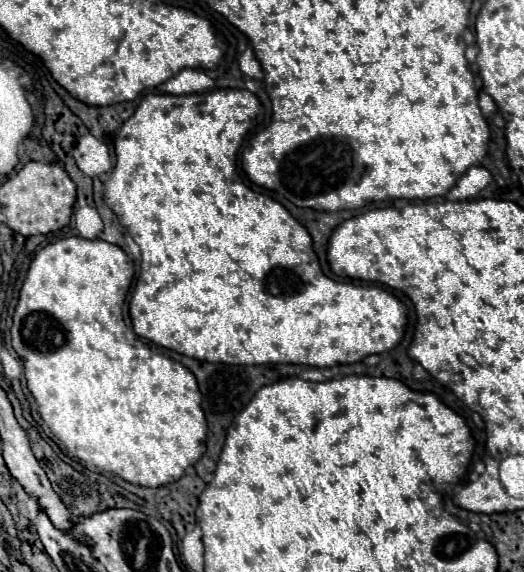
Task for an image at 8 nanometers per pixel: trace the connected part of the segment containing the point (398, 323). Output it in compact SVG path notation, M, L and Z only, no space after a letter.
M216 89L206 93L192 95L146 95L134 115L120 127L114 139L116 165L110 173L110 179L104 185L104 201L120 219L120 225L128 235L140 245L142 265L132 299L128 303L132 329L138 337L148 339L160 347L172 349L180 355L194 357L210 363L228 363L228 365L264 365L264 363L294 363L306 367L334 367L340 364L352 364L362 361L366 355L380 354L394 349L406 325L406 307L388 291L380 287L362 287L362 285L342 285L336 283L320 271L316 253L312 251L312 239L308 231L276 201L270 197L252 191L244 185L242 177L236 171L236 153L240 152L245 137L250 135L254 125L260 125L264 119L264 109L260 101L242 89Z

